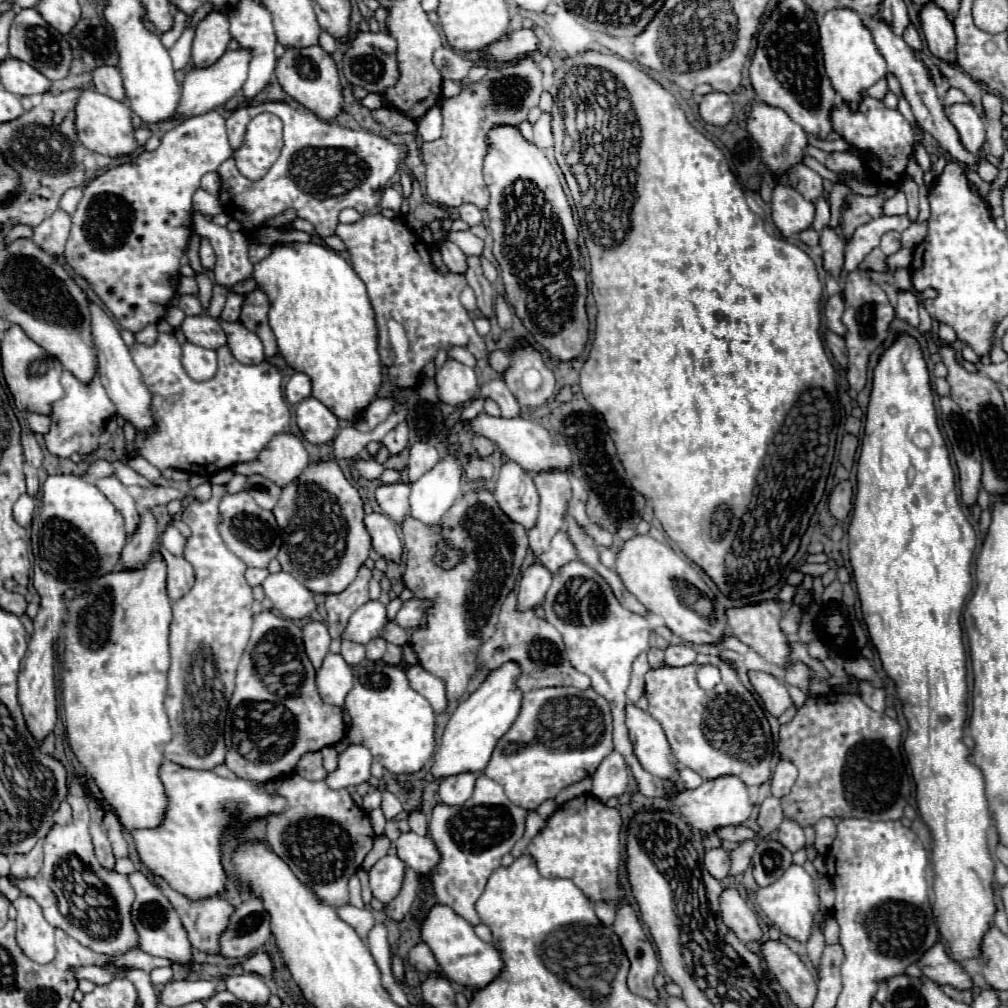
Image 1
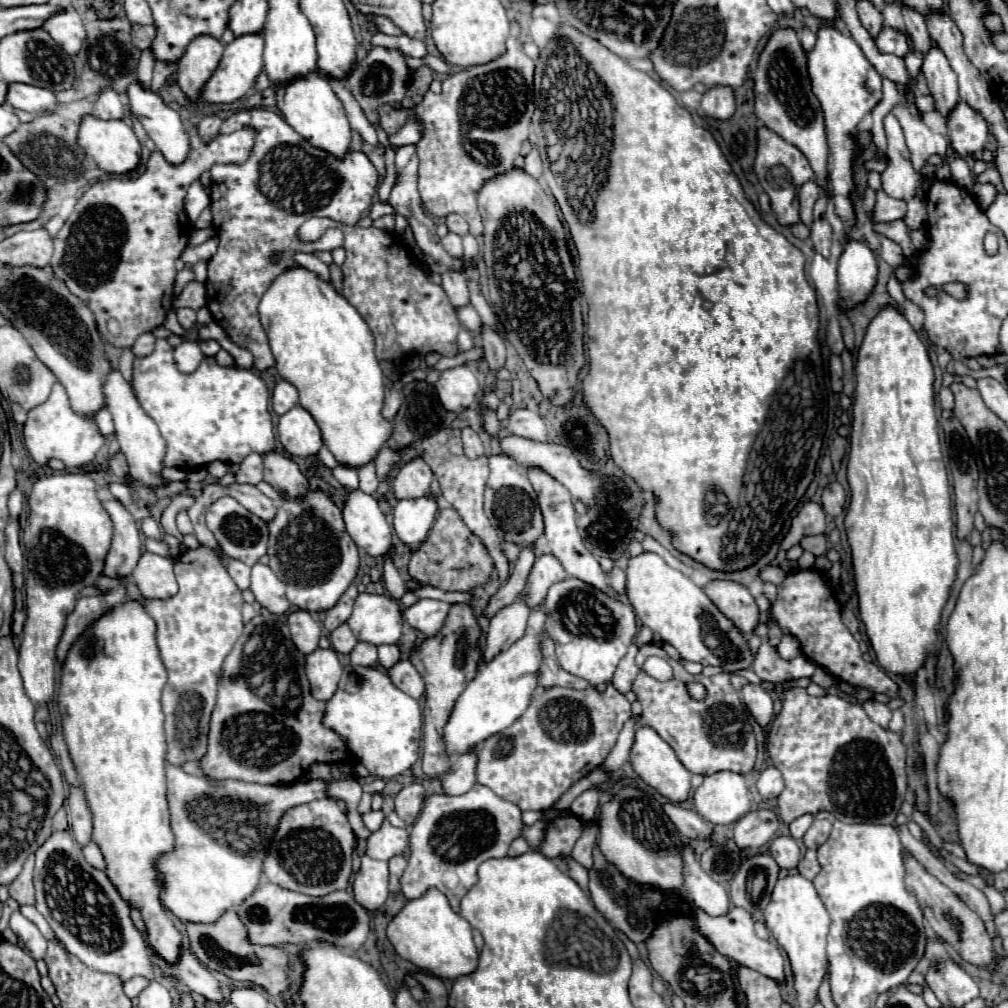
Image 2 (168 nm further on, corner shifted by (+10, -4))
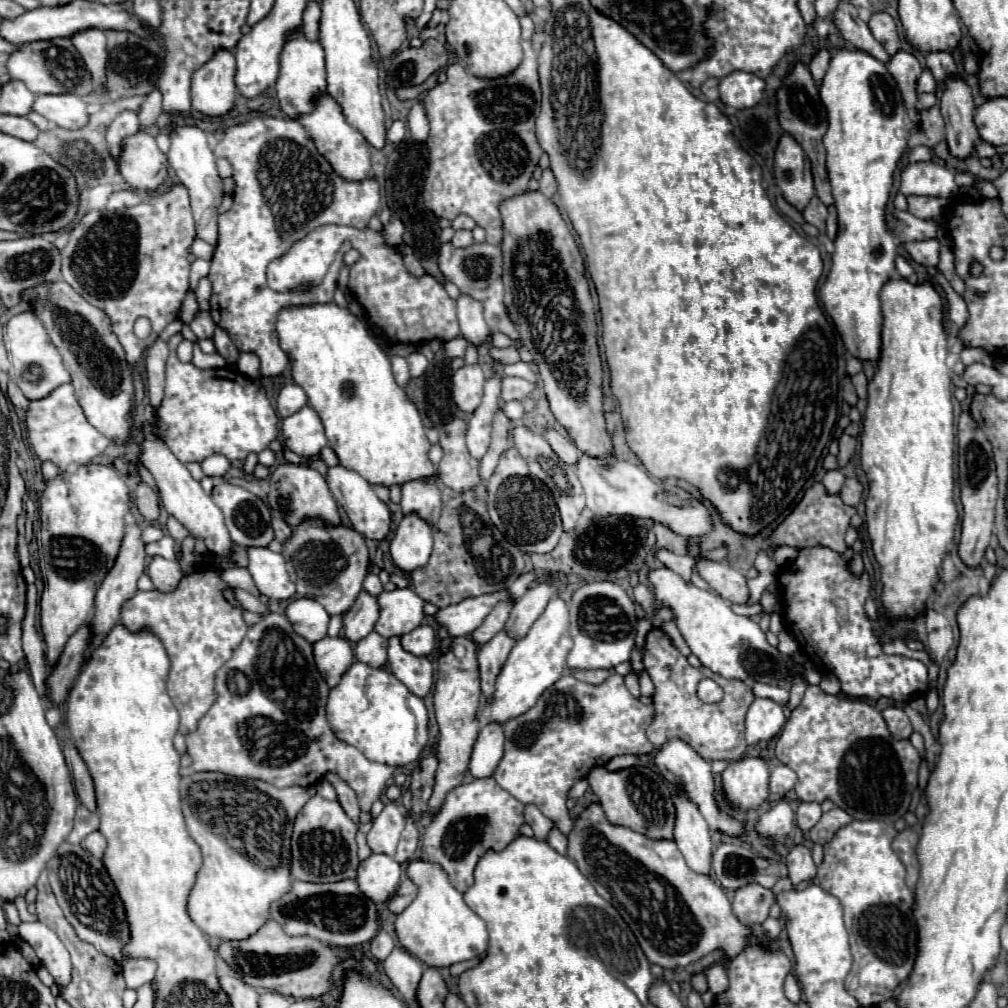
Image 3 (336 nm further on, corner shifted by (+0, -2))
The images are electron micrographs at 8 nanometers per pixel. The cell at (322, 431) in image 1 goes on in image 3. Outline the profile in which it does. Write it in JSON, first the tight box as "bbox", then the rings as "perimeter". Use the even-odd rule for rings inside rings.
{"bbox":[281,407,327,457],"perimeter":[[[303,407],[291,417],[283,419],[281,441],[287,449],[301,457],[317,455],[327,445],[323,423],[311,407]]]}

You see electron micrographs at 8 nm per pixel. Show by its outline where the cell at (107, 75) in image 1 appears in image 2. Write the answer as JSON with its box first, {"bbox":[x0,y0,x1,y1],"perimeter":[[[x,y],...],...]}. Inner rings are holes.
{"bbox":[95,87,125,121],"perimeter":[[[107,87],[99,95],[97,105],[95,105],[95,115],[99,119],[103,119],[103,121],[107,121],[107,119],[123,119],[123,115],[125,115],[123,105],[119,101],[119,95],[111,87]]]}

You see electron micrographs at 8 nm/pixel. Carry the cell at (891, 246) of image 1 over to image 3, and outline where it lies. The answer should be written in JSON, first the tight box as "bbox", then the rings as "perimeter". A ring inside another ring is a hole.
{"bbox":[903,239,939,267],"perimeter":[[[937,239],[909,241],[909,243],[903,243],[903,247],[909,253],[909,257],[919,265],[935,267],[939,261],[939,241]]]}

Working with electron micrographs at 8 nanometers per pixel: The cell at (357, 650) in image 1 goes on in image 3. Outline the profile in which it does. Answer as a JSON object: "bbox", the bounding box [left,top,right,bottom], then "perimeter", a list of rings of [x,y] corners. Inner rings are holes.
{"bbox":[343,591,379,643],"perimeter":[[[361,591],[355,605],[343,617],[343,635],[351,643],[359,643],[373,631],[373,625],[379,617],[377,599]]]}

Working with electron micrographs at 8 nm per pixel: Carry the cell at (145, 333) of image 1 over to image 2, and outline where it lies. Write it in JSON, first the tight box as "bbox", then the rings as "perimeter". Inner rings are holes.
{"bbox":[131,333,155,357],"perimeter":[[[145,333],[145,335],[141,335],[141,337],[135,341],[135,345],[131,347],[131,351],[135,353],[135,357],[147,357],[147,355],[153,353],[153,347],[155,347],[155,337],[153,337],[153,333]]]}

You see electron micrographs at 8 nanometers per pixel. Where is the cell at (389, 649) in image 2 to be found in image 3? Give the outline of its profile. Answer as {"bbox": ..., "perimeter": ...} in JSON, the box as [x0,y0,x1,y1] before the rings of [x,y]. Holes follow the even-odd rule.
{"bbox":[401,625,435,655],"perimeter":[[[419,625],[401,637],[401,645],[413,655],[429,655],[435,647],[435,631],[429,625]]]}

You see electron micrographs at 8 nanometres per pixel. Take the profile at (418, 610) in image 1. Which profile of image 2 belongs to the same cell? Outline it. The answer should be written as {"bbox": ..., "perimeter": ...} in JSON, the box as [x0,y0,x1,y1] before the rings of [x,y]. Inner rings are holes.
{"bbox":[403,599,451,637],"perimeter":[[[419,599],[413,607],[409,607],[403,613],[403,617],[411,627],[419,629],[427,637],[433,637],[441,631],[449,609],[451,609],[451,603],[437,601],[437,599]]]}

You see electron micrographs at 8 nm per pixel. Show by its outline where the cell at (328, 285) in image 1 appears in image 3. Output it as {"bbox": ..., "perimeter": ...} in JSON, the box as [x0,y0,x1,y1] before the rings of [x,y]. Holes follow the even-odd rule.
{"bbox":[277,303,435,485],"perimeter":[[[313,303],[313,305],[289,305],[279,311],[277,333],[281,349],[289,355],[291,373],[299,387],[305,389],[309,405],[319,413],[329,447],[337,453],[341,465],[359,473],[369,483],[401,485],[411,479],[435,475],[431,461],[427,459],[429,441],[425,437],[425,427],[415,405],[407,399],[405,389],[401,389],[391,371],[391,361],[379,347],[377,339],[371,335],[365,321],[353,315],[349,309],[335,303]]]}

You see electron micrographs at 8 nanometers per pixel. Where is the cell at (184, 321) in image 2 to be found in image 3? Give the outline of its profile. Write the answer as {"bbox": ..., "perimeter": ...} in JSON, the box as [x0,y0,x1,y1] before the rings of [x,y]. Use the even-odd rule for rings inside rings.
{"bbox":[189,311,215,339],"perimeter":[[[199,311],[199,313],[195,315],[195,319],[189,323],[189,327],[193,329],[193,333],[195,333],[199,339],[207,339],[207,337],[213,337],[215,321],[211,319],[209,311]]]}

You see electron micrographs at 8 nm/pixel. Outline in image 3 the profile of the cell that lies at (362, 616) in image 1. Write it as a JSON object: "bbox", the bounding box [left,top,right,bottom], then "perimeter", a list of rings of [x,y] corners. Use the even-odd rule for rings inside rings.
{"bbox":[375,589,423,639],"perimeter":[[[411,589],[383,591],[377,595],[379,619],[375,631],[387,639],[413,631],[423,619],[423,599]]]}

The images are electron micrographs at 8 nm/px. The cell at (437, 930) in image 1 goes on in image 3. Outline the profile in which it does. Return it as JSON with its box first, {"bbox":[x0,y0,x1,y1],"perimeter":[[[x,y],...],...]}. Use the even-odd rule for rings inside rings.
{"bbox":[395,861,485,969],"perimeter":[[[411,861],[407,867],[407,875],[415,881],[415,885],[419,885],[419,893],[415,901],[397,915],[395,921],[395,933],[401,947],[435,969],[451,967],[453,963],[475,959],[477,955],[485,953],[485,921],[465,905],[463,895],[449,883],[445,871],[433,863]]]}

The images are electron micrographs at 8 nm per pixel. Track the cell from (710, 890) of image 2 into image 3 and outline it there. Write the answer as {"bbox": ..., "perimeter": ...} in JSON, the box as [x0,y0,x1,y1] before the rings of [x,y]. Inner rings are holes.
{"bbox":[675,793,711,875],"perimeter":[[[679,793],[675,799],[677,821],[675,821],[675,843],[683,853],[687,865],[695,873],[709,875],[711,871],[711,835],[707,821],[699,813],[699,809]]]}

